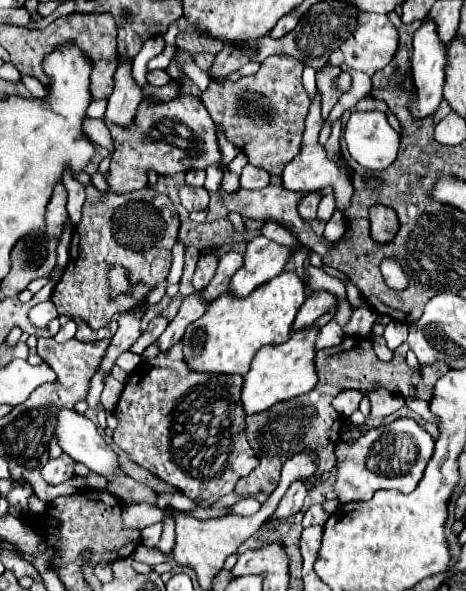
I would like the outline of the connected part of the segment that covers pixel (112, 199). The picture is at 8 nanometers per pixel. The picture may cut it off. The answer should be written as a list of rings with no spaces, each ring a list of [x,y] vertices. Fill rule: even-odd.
[[[89,183],[87,187],[87,201],[83,205],[83,217],[81,223],[75,227],[73,231],[73,239],[71,239],[71,251],[69,251],[69,263],[61,275],[61,281],[55,283],[55,291],[51,301],[55,303],[59,315],[69,315],[71,319],[83,319],[91,329],[99,329],[103,325],[107,325],[115,315],[121,315],[121,311],[129,311],[133,307],[137,307],[153,289],[155,285],[163,283],[169,275],[169,267],[171,267],[171,249],[173,243],[177,243],[177,231],[179,231],[179,215],[177,209],[173,205],[173,201],[151,189],[139,189],[127,195],[115,195],[109,193],[107,197],[101,197],[99,191],[93,187],[93,183]],[[111,263],[121,263],[125,265],[125,269],[129,271],[129,293],[121,293],[115,299],[111,297],[109,291],[109,267]]]

